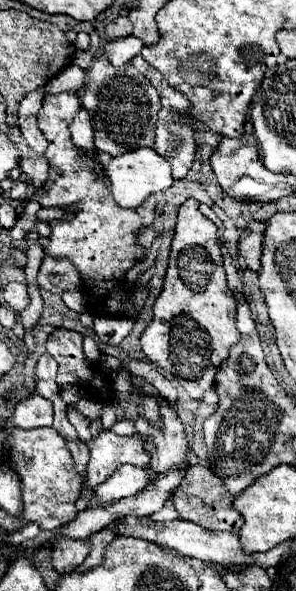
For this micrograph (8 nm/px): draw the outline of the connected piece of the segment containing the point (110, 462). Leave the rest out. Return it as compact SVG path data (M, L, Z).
M102 431L96 439L88 441L90 447L90 463L86 471L86 487L96 489L104 483L120 465L148 465L148 455L144 455L144 443L140 443L140 435L120 437L112 431Z

